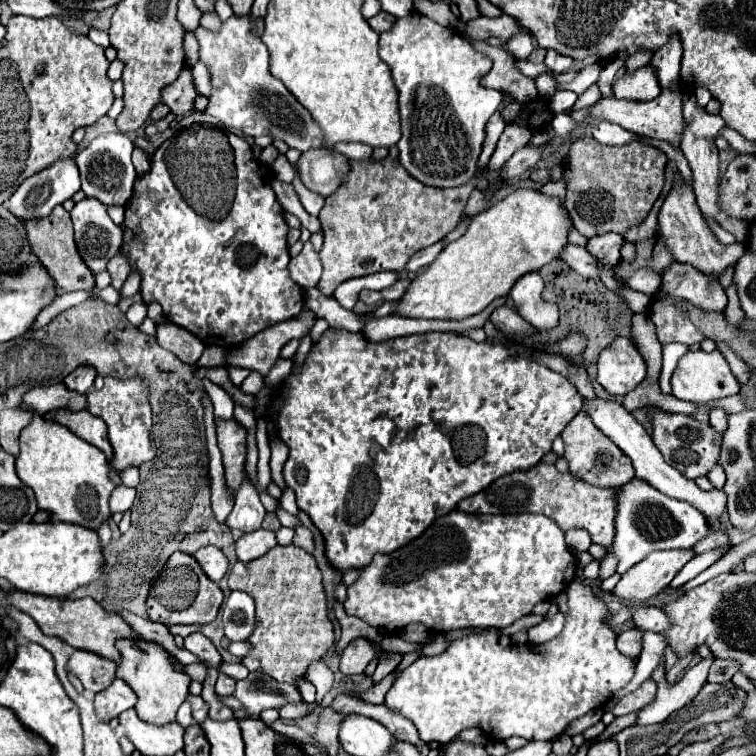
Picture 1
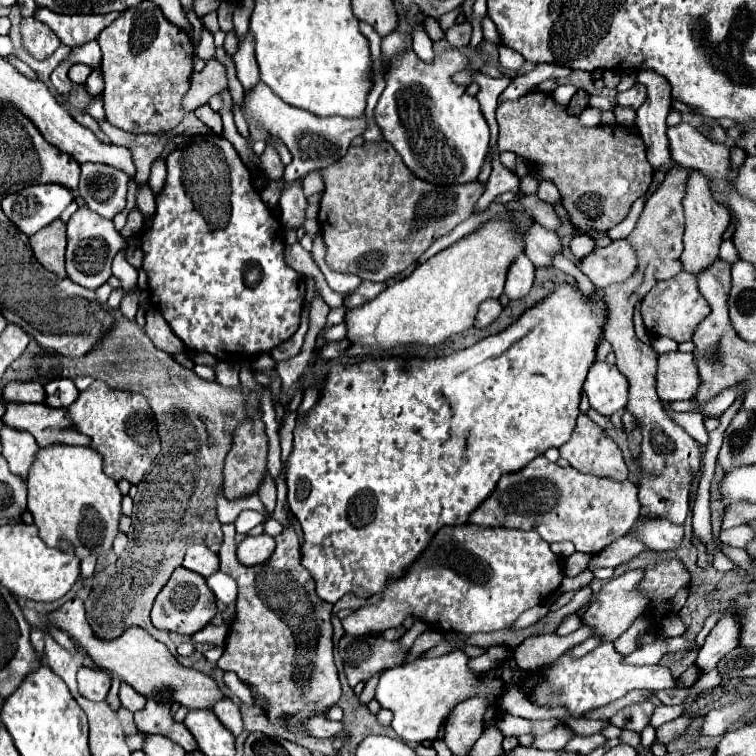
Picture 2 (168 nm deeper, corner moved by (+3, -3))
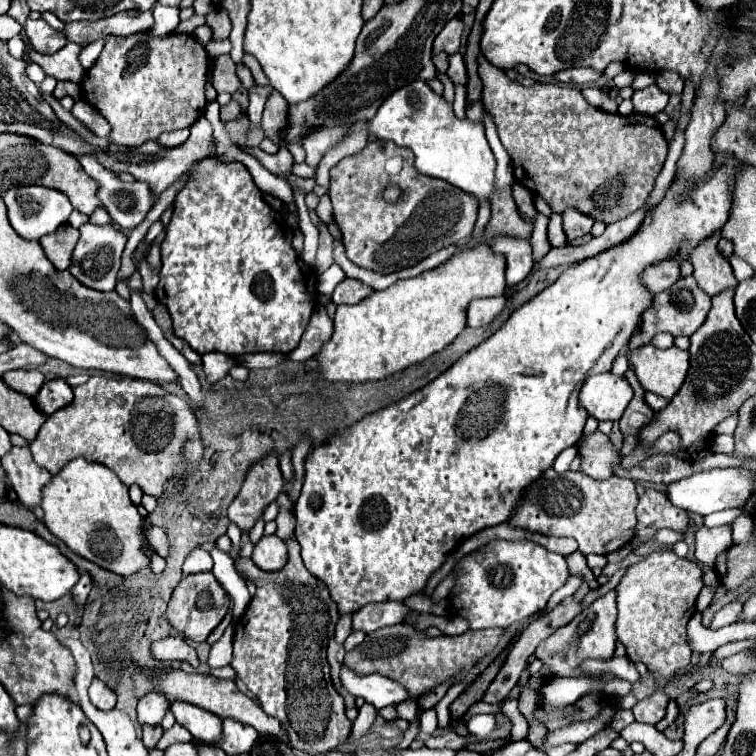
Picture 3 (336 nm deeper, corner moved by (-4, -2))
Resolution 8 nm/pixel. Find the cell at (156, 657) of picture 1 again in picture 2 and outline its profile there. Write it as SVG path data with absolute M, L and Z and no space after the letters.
M147 698L147 706L143 706L143 710L135 712L135 724L141 732L147 734L161 734L171 738L173 742L177 742L179 746L183 746L187 752L189 750L197 750L195 738L191 738L191 732L181 724L175 722L173 712L171 712L171 704L173 702L153 702L155 698Z

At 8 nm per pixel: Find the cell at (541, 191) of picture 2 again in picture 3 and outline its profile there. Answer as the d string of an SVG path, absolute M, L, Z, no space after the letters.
M566 209L562 213L562 219L564 219L564 233L568 239L584 237L586 233L590 233L590 229L594 225L594 219L578 213L576 209Z

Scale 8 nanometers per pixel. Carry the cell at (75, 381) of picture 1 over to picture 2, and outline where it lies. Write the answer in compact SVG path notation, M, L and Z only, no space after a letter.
M53 380L45 386L45 392L47 392L45 404L53 408L67 408L79 396L79 390L73 380Z

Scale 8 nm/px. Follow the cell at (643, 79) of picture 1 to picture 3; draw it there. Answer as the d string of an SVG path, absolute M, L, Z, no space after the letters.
M650 85L646 89L634 91L632 103L634 103L636 113L656 115L656 113L664 111L664 107L668 105L668 95L658 85Z

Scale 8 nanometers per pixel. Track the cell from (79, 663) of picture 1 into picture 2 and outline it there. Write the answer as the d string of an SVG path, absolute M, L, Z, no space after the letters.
M81 666L77 672L77 682L79 682L79 694L85 696L87 700L101 702L105 700L109 688L111 688L111 674L101 668L87 668Z

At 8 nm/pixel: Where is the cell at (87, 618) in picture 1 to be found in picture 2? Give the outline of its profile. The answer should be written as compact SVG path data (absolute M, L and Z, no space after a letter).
M79 598L69 600L61 608L49 612L45 616L45 620L47 620L47 624L67 632L73 638L73 642L79 644L99 668L105 668L107 672L115 674L117 678L121 678L123 682L133 686L139 694L149 694L149 692L159 690L159 688L171 688L173 690L173 702L181 702L183 706L193 708L193 710L195 708L211 708L223 696L211 676L207 676L195 668L181 666L171 652L167 650L165 644L153 640L147 634L147 630L143 630L139 626L127 628L119 638L113 638L113 640L95 638L95 634L91 634L91 626L87 626L85 606Z

